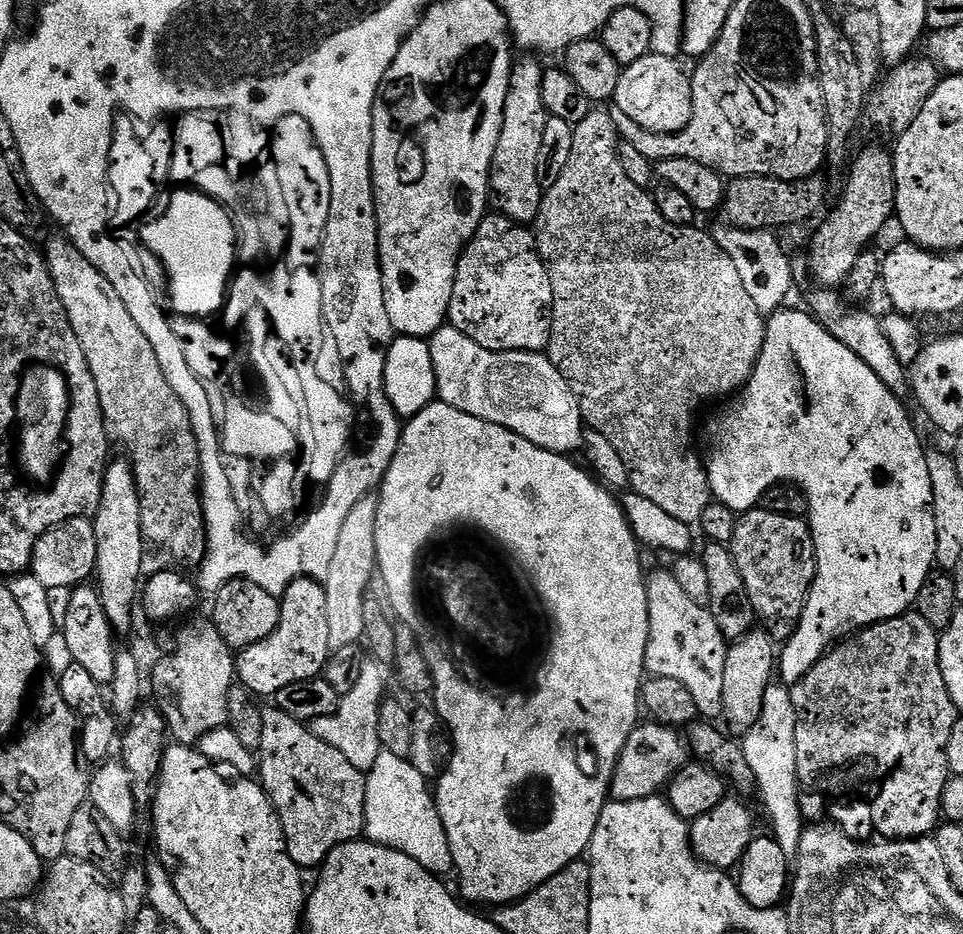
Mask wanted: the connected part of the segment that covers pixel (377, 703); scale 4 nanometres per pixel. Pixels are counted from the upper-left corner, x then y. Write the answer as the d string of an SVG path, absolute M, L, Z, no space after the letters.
M365 662L362 666L362 678L358 678L358 686L341 697L340 704L334 715L311 721L310 727L316 737L344 754L359 770L368 773L382 751L380 735L378 734L378 714L385 699L384 676L381 665L375 662Z

